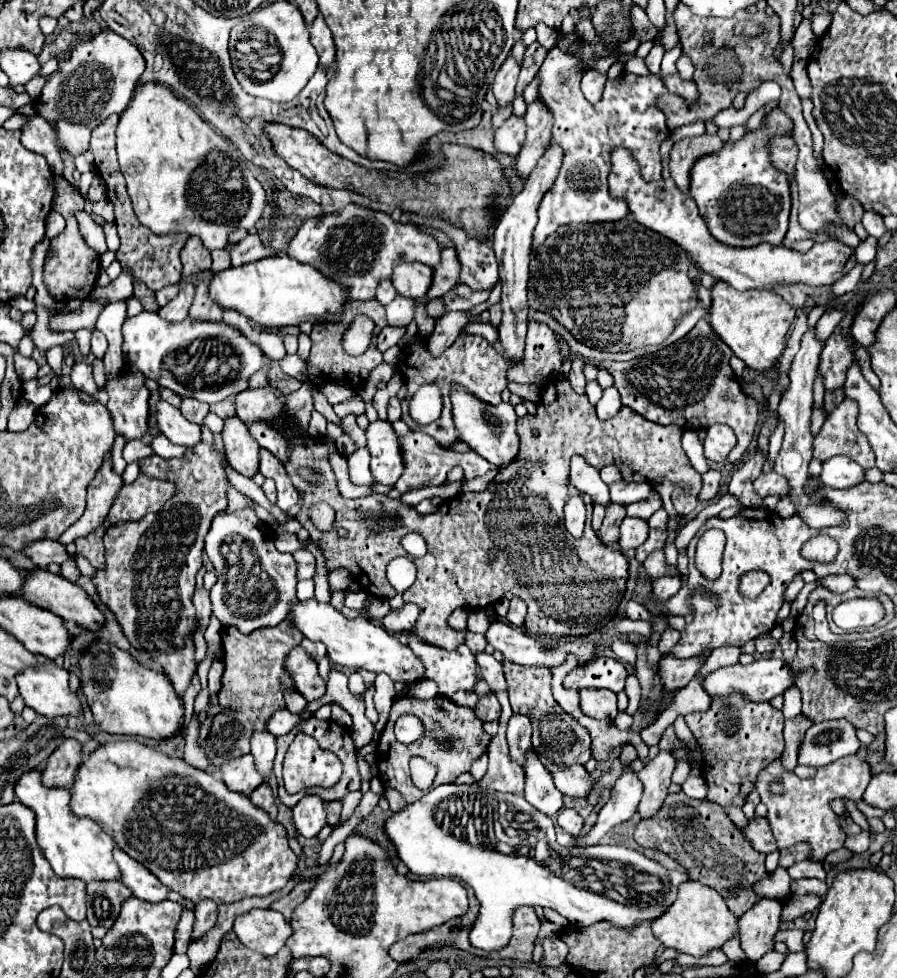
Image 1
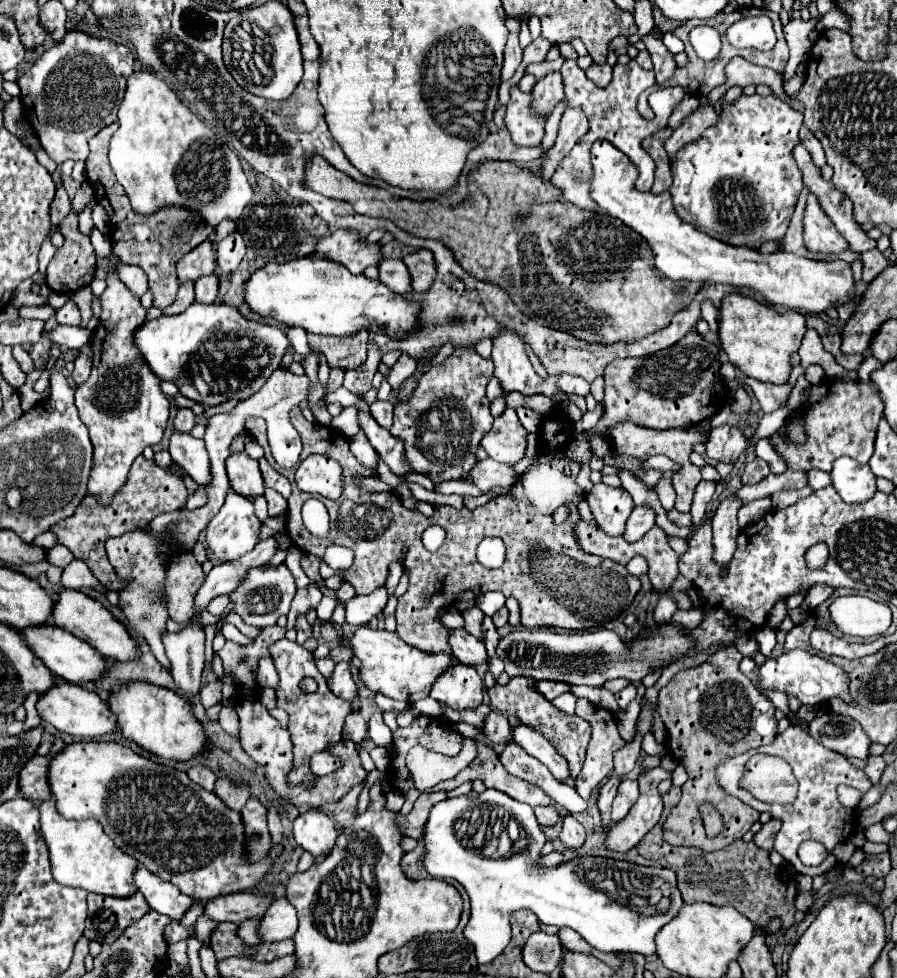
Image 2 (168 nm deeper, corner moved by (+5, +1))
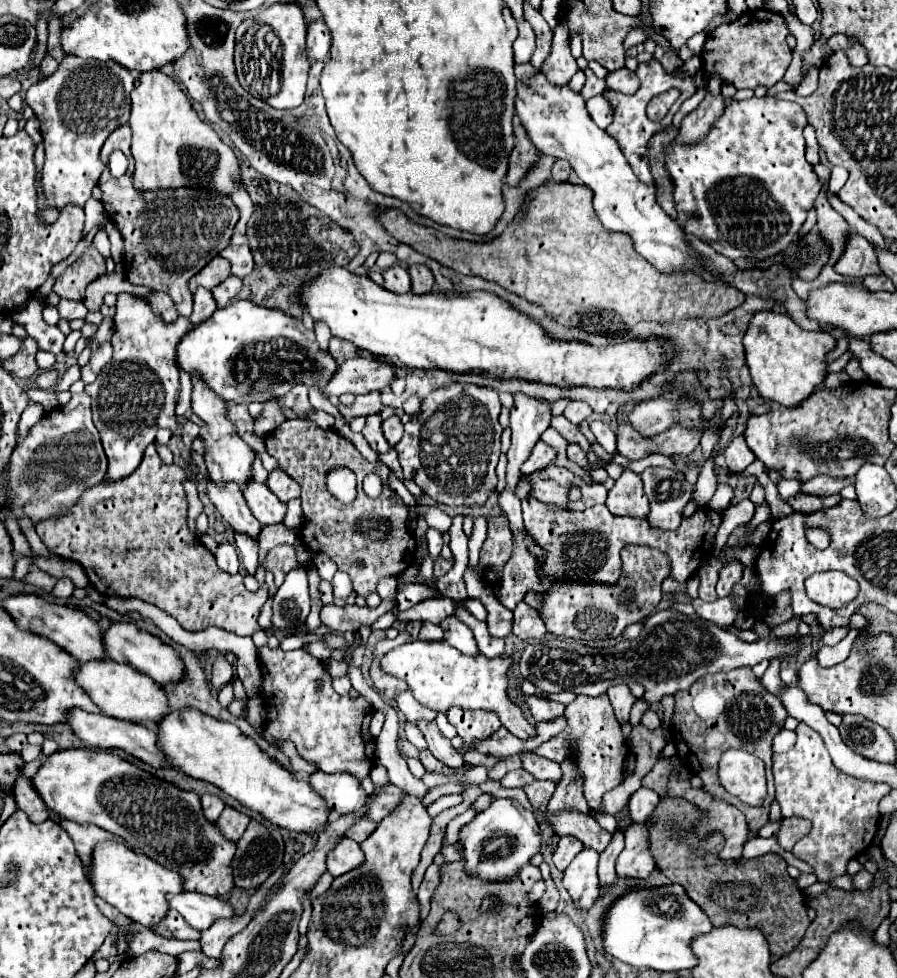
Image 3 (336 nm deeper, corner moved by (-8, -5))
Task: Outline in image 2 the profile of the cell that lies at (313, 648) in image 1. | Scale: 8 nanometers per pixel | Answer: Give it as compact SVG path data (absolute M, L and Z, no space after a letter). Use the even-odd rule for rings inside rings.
M297 616L295 630L297 630L297 644L303 644L309 636L313 636L313 630L311 630L311 626L309 626L305 616Z

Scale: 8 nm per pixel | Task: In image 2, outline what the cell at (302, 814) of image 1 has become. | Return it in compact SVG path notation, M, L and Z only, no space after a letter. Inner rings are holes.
M309 810L299 818L295 818L295 826L293 826L295 842L313 856L331 854L337 834L339 830L335 820L325 816L323 812Z

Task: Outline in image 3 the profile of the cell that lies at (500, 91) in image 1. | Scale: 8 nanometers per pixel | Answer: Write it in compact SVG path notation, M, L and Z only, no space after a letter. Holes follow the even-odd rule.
M526 20L520 22L518 28L520 28L520 34L514 42L514 60L516 62L530 62L534 48L536 48L536 34Z

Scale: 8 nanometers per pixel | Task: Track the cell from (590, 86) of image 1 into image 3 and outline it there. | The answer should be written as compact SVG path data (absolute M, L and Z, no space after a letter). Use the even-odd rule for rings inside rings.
M620 68L616 72L608 72L606 84L608 84L610 90L618 90L618 92L624 92L624 94L634 94L640 86L640 80L628 68Z

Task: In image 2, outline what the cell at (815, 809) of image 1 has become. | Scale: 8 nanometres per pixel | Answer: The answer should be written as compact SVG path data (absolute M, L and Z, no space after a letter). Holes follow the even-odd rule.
M791 724L785 732L777 734L775 740L773 740L771 744L767 744L767 746L759 746L759 748L753 748L753 750L747 750L747 752L743 752L743 754L739 754L739 756L733 756L733 758L723 760L723 762L717 766L715 774L717 774L719 786L721 786L727 794L739 798L741 802L749 804L749 806L755 808L755 810L767 810L773 818L783 820L783 828L779 830L779 834L777 834L777 838L775 838L775 850L777 850L799 874L807 874L807 876L817 876L817 874L829 872L829 870L837 864L835 856L831 854L833 848L835 848L839 842L845 842L845 840L851 836L851 832L855 832L855 828L857 828L857 814L855 814L851 808L845 808L843 804L839 804L839 800L837 800L837 786L847 784L847 786L853 786L853 788L857 788L857 790L861 790L861 792L867 792L867 790L871 788L871 782L869 782L869 778L865 776L865 772L855 770L845 756L835 754L835 752L823 748L813 736L809 736L807 728L801 726L801 724ZM755 754L779 756L779 758L783 758L789 766L793 766L793 774L795 774L795 778L797 778L797 782L799 782L799 794L797 794L797 800L795 800L795 802L791 802L791 804L767 804L767 802L759 802L759 800L755 800L755 798L751 796L751 792L747 792L747 790L743 790L743 788L739 786L739 780L741 780L743 770L745 770L743 766L745 766L747 760L749 760L751 756L755 756ZM805 840L817 840L817 842L825 844L825 848L829 850L829 858L827 858L821 866L809 868L809 866L803 866L801 860L797 858L797 848L799 848L799 844L805 842Z

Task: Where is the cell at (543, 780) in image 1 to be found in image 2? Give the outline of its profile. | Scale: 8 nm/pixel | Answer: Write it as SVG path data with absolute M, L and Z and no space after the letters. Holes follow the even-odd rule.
M535 808L535 816L537 816L537 820L539 820L539 824L541 824L543 828L555 826L557 820L559 820L557 812L551 812L551 808Z

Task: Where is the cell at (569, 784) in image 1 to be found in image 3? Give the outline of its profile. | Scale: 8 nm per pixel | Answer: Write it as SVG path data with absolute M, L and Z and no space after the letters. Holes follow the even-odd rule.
M414 640L390 650L380 660L380 666L386 674L404 680L416 702L428 706L434 712L446 712L450 706L464 706L468 710L474 708L494 710L504 728L508 728L520 740L530 740L536 736L536 728L526 722L522 710L516 704L512 704L506 696L506 670L510 662L512 660L506 656L498 656L492 660L486 658L484 654L466 656L444 640L442 642Z

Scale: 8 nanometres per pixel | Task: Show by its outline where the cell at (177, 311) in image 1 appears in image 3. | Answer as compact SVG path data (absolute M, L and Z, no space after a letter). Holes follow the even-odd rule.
M200 288L200 290L194 292L194 310L192 310L192 314L190 314L188 320L192 324L200 324L202 320L210 318L216 308L218 306L216 306L216 302L212 298L212 292L206 290L206 288Z

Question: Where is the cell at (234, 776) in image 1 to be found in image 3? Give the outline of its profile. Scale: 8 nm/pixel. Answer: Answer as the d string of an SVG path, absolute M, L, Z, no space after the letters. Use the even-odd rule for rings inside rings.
M226 806L218 818L218 826L222 828L224 836L230 840L240 840L240 834L244 834L250 818L242 812L238 812L232 806Z

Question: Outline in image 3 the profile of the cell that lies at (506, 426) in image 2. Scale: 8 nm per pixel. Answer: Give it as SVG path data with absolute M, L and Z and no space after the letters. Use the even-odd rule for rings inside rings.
M540 440L540 442L536 442L532 454L528 456L528 462L524 462L522 474L532 474L532 472L536 472L536 470L542 470L542 468L546 468L548 464L552 464L554 458L556 458L556 450Z

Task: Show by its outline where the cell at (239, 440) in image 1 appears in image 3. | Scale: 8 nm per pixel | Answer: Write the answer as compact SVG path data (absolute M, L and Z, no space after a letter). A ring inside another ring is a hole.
M250 480L242 486L242 492L244 492L244 498L246 498L252 514L258 518L258 522L262 522L262 524L282 522L282 518L286 514L286 504L280 502L276 498L276 494L272 494L272 490L268 490L266 484Z

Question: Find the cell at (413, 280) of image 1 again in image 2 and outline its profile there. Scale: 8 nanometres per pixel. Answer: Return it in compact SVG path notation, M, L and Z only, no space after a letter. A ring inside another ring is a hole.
M383 260L379 264L379 280L393 292L407 292L411 286L411 274L401 260Z

